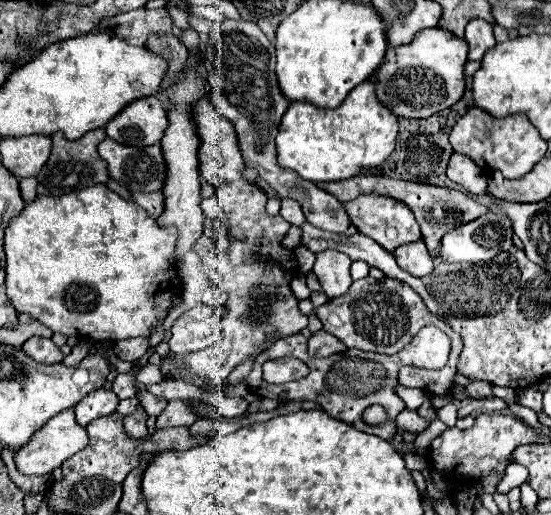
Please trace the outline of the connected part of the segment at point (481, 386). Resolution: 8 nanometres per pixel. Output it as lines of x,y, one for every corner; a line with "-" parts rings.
471,382
465,387
455,385
453,388
453,392
460,390
465,390
467,396
471,396
471,398
491,398
493,396
491,386
487,382

